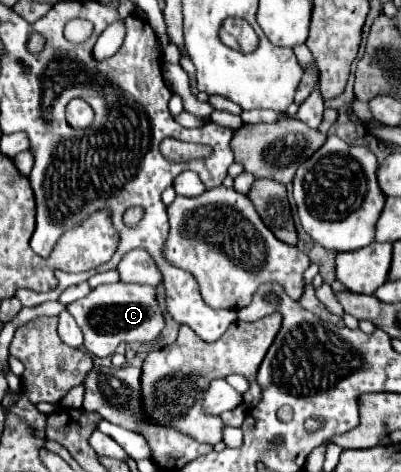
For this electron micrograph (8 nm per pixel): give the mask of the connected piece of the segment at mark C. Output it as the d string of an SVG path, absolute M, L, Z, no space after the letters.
M111 283L91 289L83 299L67 305L67 311L77 321L85 335L83 347L97 357L109 357L119 343L127 341L153 341L163 329L163 313L155 301L155 287L133 283Z

